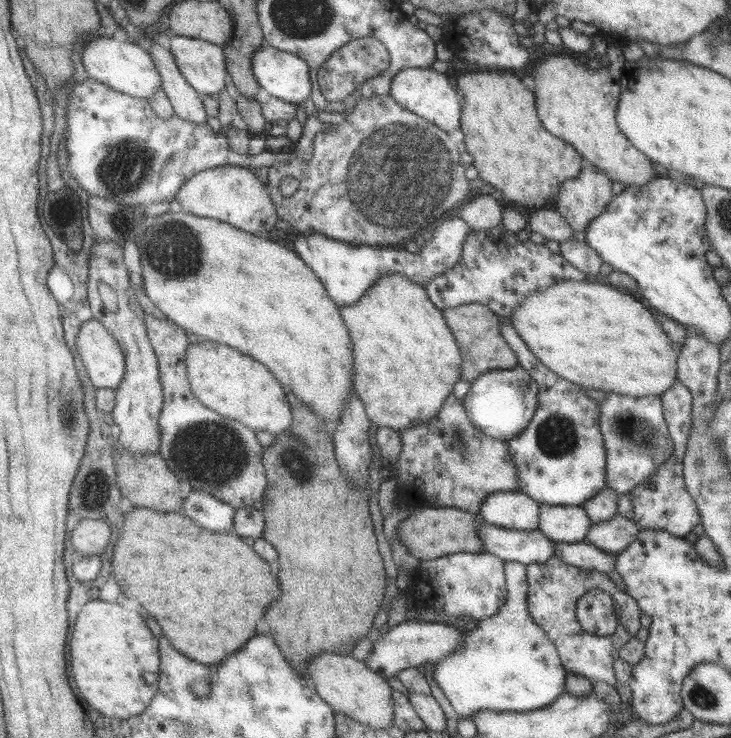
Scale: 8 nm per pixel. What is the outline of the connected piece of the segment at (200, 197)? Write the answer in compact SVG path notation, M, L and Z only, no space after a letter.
M221 165L198 172L183 186L175 200L182 211L188 214L221 220L235 225L235 228L261 236L275 229L275 224L280 220L267 186L252 169L239 165Z

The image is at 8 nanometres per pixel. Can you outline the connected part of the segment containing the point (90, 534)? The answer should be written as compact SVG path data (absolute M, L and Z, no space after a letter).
M83 519L71 538L78 554L101 555L111 542L111 525L103 519Z

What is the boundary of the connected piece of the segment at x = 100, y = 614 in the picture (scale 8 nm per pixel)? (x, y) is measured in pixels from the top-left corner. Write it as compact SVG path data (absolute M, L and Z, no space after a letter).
M92 600L83 608L70 640L70 658L73 679L83 699L103 716L124 721L143 714L159 692L159 640L139 612L127 612L119 604Z

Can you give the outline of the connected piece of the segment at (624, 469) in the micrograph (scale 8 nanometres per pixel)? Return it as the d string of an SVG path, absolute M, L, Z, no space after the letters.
M608 392L598 407L598 427L605 451L606 486L617 495L628 493L671 454L672 442L662 413L662 400L659 395L629 396Z

